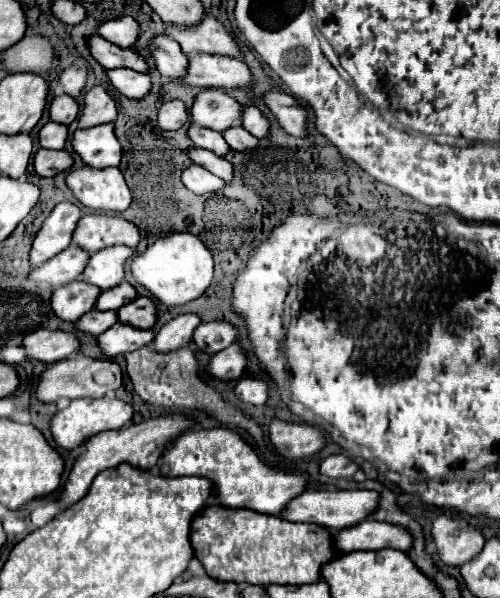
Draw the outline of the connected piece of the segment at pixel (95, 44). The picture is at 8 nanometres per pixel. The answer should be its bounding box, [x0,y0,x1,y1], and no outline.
[86,35,148,73]

